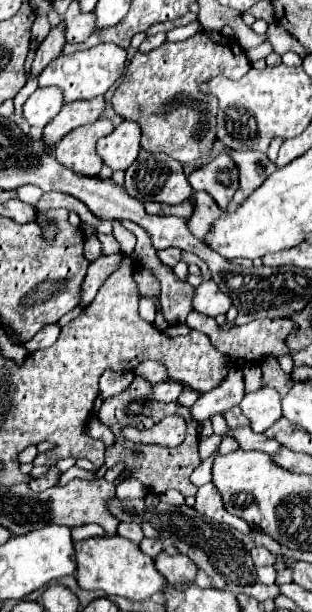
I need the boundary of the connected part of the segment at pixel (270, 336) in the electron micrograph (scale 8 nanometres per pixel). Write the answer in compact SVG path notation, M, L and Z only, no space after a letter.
M191 311L189 317L187 317L187 325L191 329L197 329L201 333L205 333L213 347L219 349L221 353L229 355L231 359L245 359L245 361L257 361L261 357L279 357L279 355L289 355L289 349L285 349L285 337L289 333L293 333L293 323L289 319L257 319L257 321L251 321L247 325L241 325L241 327L233 327L233 329L227 329L227 331L221 331L219 325L215 323L215 319L211 317L205 317L197 311Z

